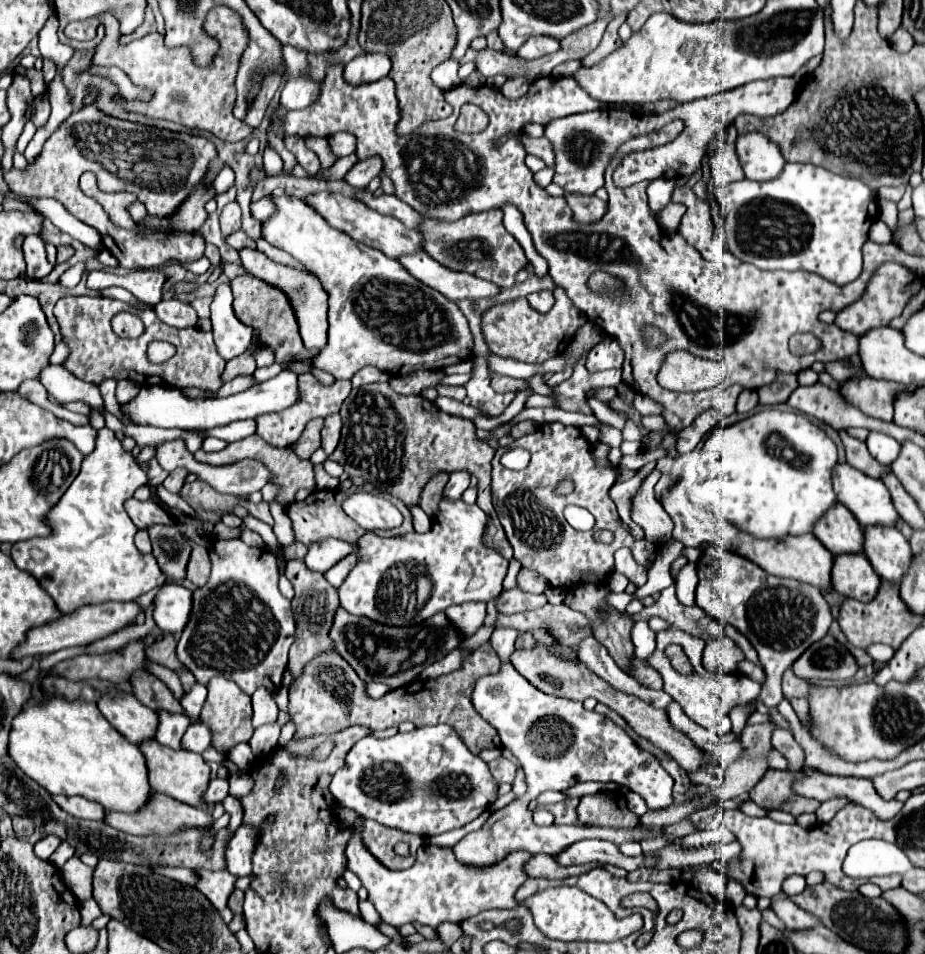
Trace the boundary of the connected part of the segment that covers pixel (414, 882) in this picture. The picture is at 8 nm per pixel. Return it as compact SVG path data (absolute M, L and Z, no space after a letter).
M355 836L347 846L347 868L359 876L361 884L369 892L369 900L375 904L385 924L395 928L409 922L439 926L441 922L461 922L491 908L515 908L515 892L527 880L525 864L531 860L531 856L533 854L529 852L515 852L499 864L479 870L457 862L451 848L429 844L417 850L417 860L411 868L395 872L381 866Z

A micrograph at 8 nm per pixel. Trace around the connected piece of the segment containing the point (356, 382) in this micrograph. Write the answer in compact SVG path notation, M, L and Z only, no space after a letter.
M367 366L367 368L361 368L355 376L353 376L353 388L359 388L363 384L369 384L369 382L387 382L389 380L389 374L373 368L373 366Z

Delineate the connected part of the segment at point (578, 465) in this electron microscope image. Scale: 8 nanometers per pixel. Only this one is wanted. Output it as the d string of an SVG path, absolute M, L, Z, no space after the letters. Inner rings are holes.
M561 422L541 424L535 432L517 440L517 446L527 448L531 452L531 462L525 470L509 470L501 466L499 458L504 448L497 448L493 456L493 470L491 470L491 490L493 490L493 504L497 508L499 520L505 528L507 540L515 550L515 558L531 570L543 574L551 586L571 588L573 584L583 582L585 572L609 574L613 572L613 554L621 546L629 546L633 550L635 560L651 568L655 560L655 546L647 540L635 540L629 530L625 530L619 522L617 506L609 498L609 488L615 484L615 468L597 466L593 460L591 444L581 434L577 426L565 426ZM561 478L573 480L573 492L567 496L555 496L553 486ZM585 488L589 488L589 512L595 516L595 526L589 532L579 532L567 524L563 518L563 508L567 504L581 504L585 500ZM595 530L611 530L613 542L611 544L597 544L593 540Z

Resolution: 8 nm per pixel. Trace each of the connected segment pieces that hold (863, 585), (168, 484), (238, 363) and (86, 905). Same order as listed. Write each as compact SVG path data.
M845 554L845 558L833 556L833 588L841 596L869 602L877 594L879 584L881 578L863 554Z
M173 470L173 472L169 472L169 476L165 478L163 486L165 486L167 490L171 490L171 492L179 492L179 488L183 486L183 482L185 482L187 476L189 476L189 470Z
M247 350L245 354L229 360L227 366L225 366L225 374L221 374L221 380L229 382L229 380L233 380L237 376L247 376L247 374L253 374L253 356L251 356L251 350Z
M89 898L89 900L85 900L85 902L81 904L81 916L85 918L83 924L91 924L91 920L97 918L99 914L101 914L101 908L97 906L95 898Z

